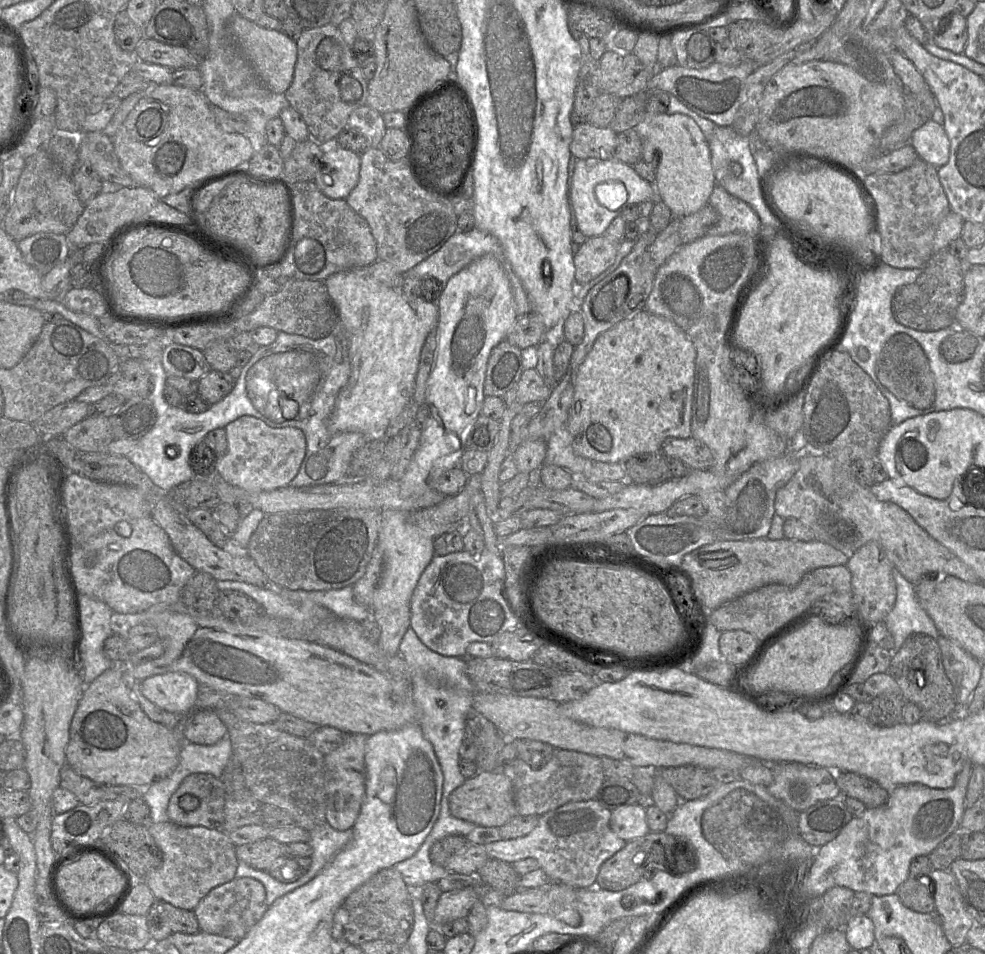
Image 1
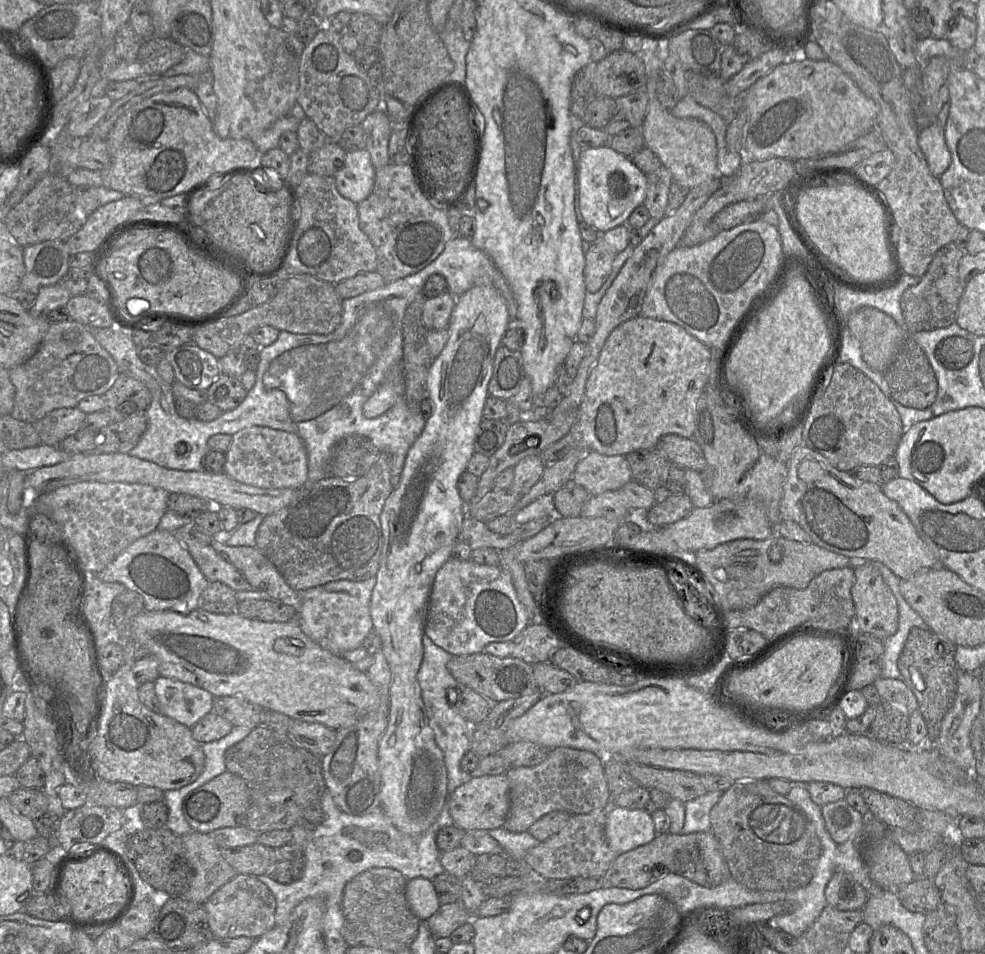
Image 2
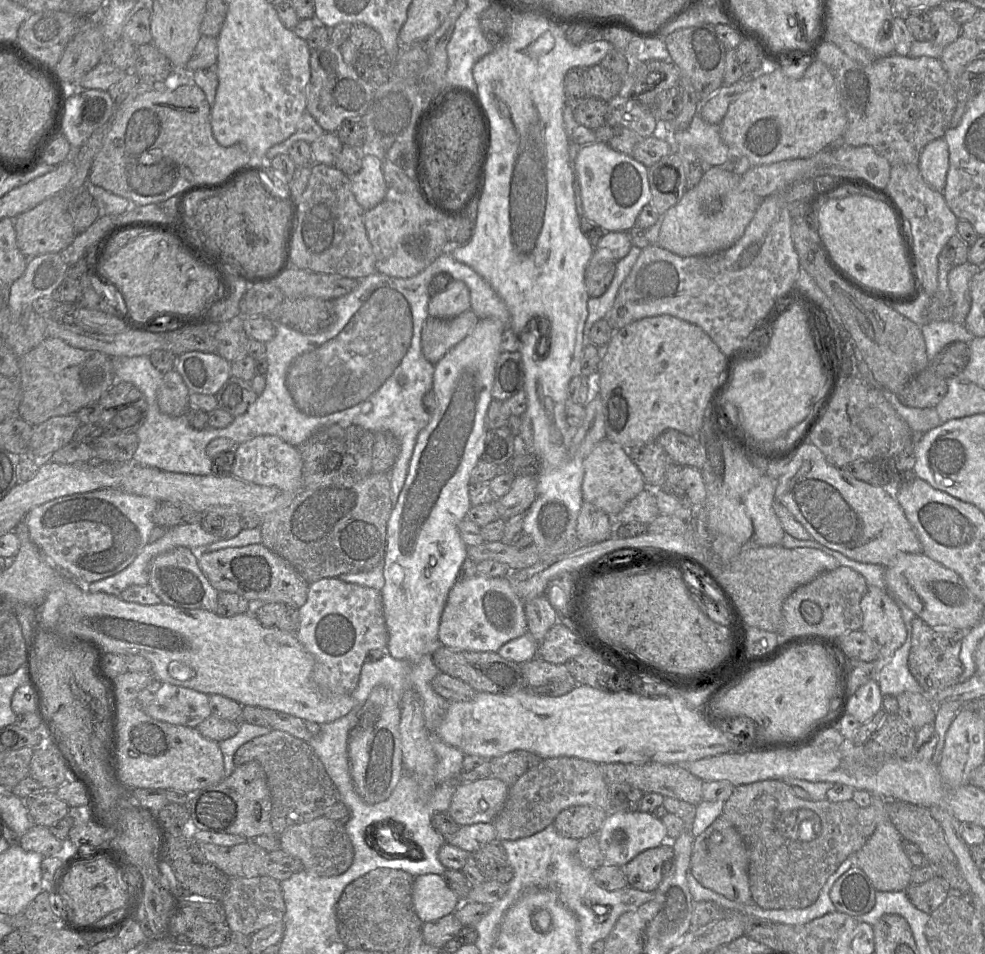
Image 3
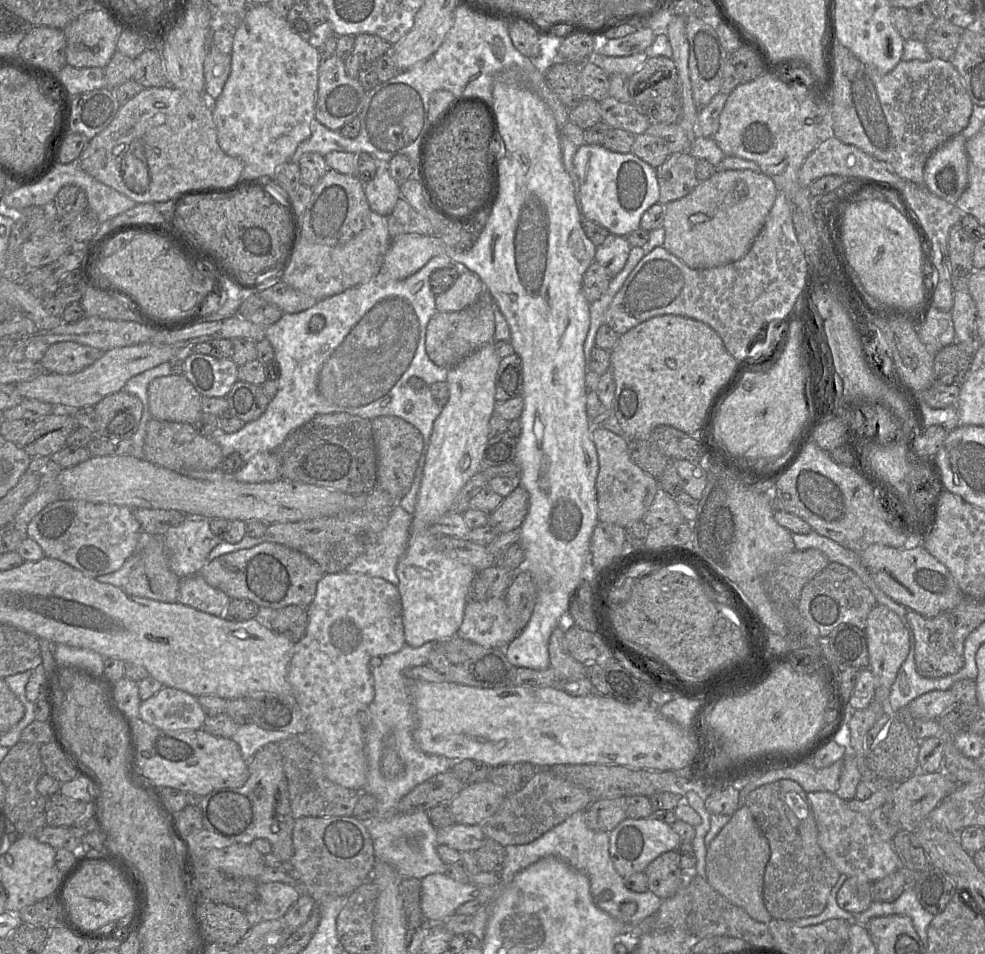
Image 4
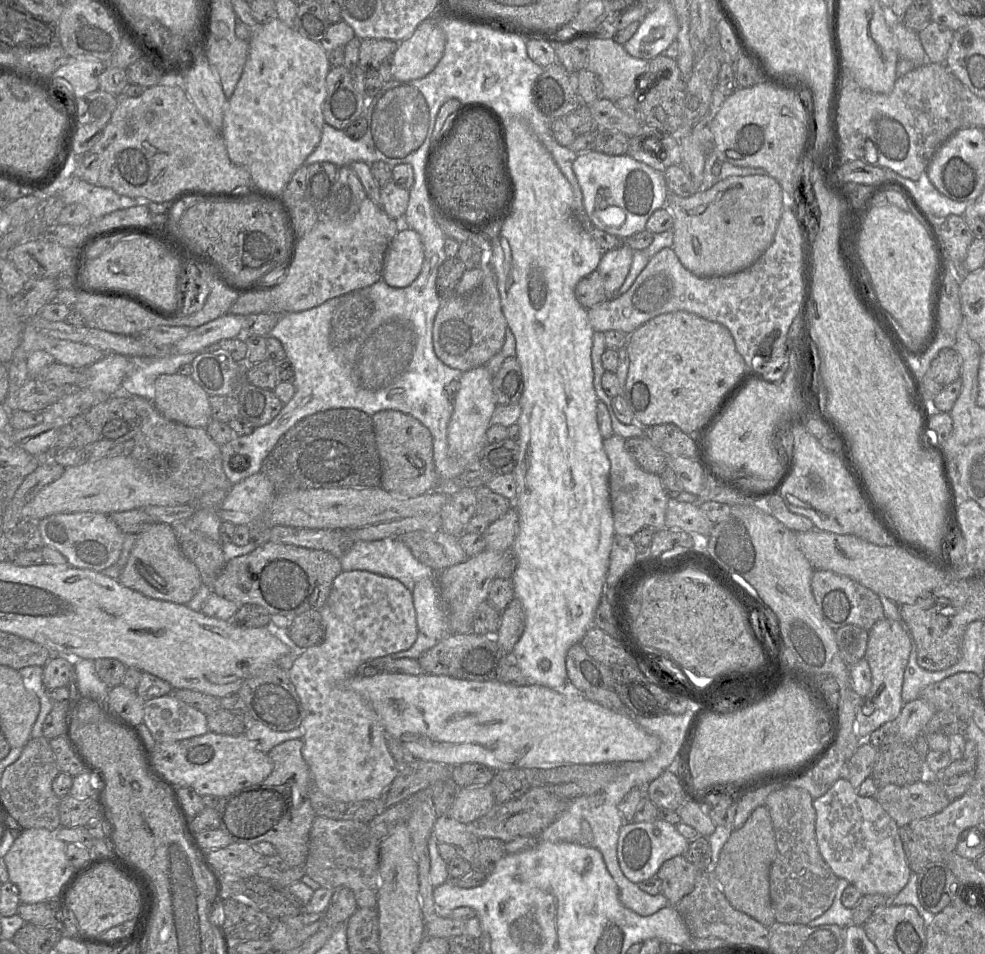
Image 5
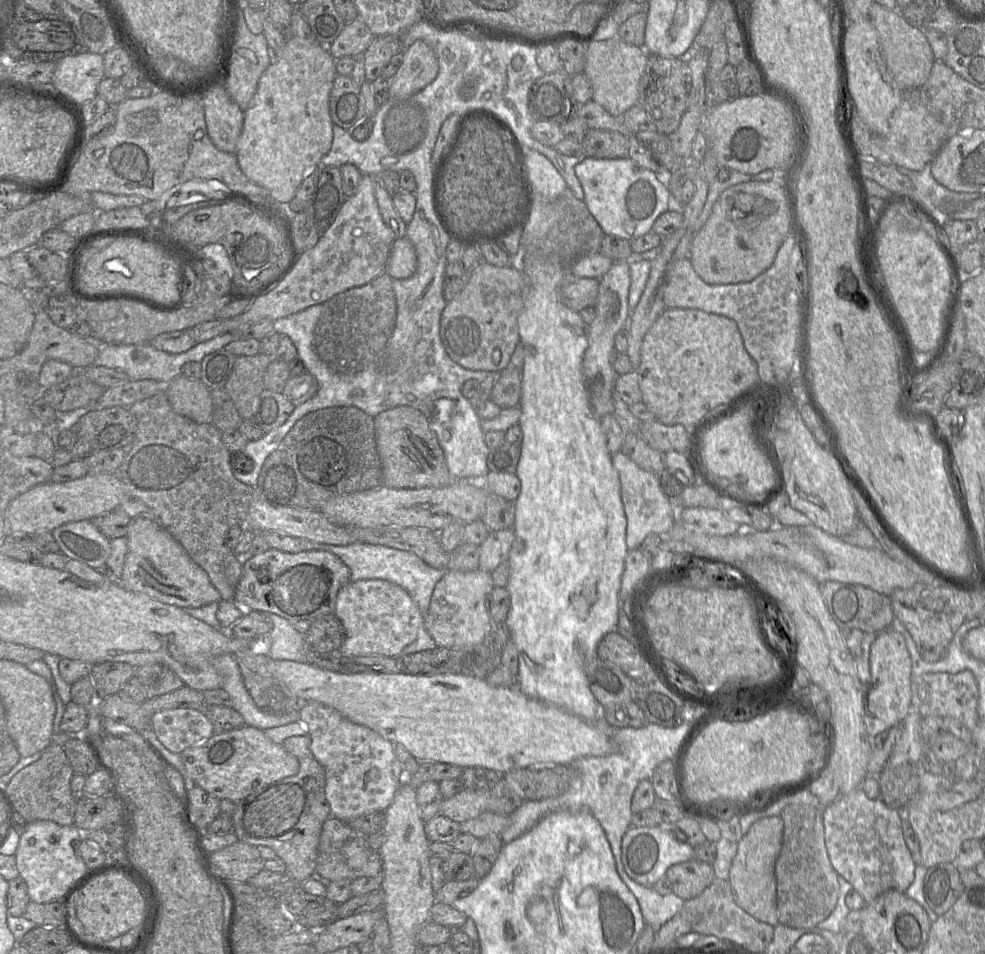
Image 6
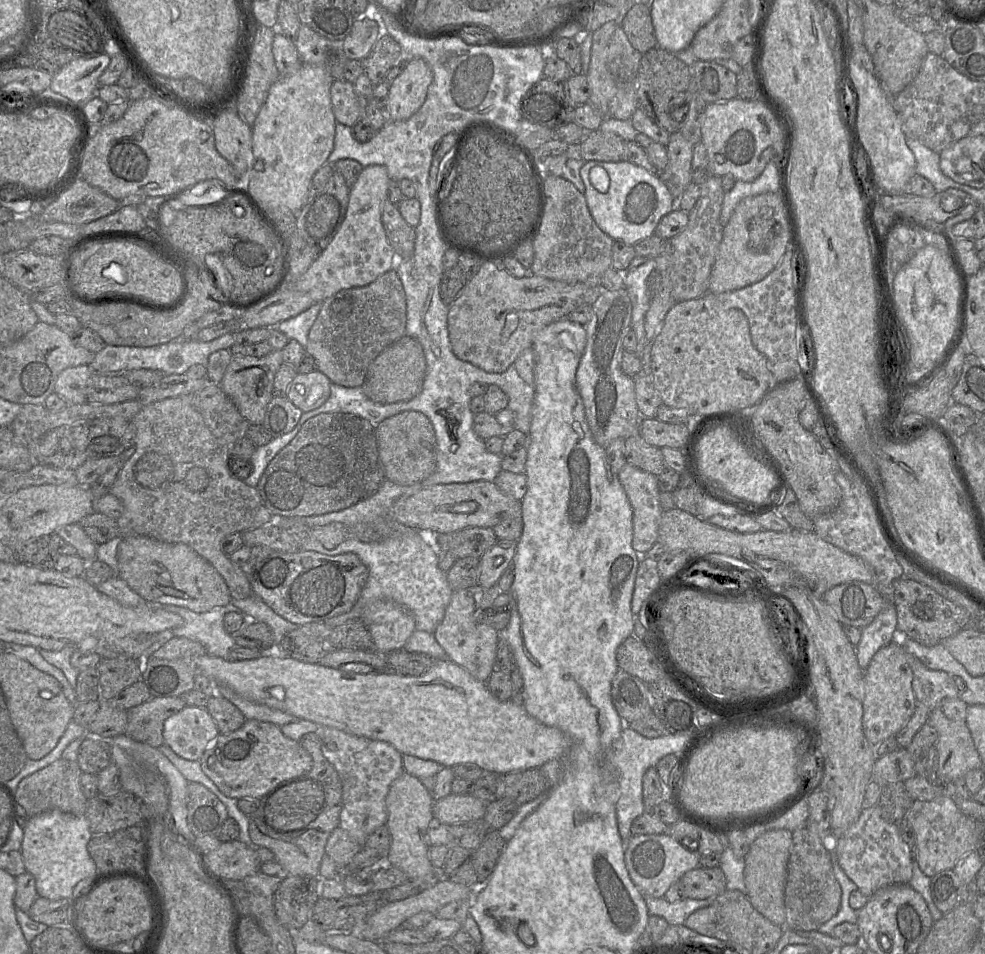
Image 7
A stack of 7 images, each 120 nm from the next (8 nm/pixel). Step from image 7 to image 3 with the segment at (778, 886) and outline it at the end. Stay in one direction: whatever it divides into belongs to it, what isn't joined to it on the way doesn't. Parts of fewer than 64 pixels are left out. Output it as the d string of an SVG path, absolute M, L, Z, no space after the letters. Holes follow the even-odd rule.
M722 815L702 834L695 837L690 861L690 872L695 879L705 888L730 900L757 905L751 895L748 865L748 851L742 837L733 824Z

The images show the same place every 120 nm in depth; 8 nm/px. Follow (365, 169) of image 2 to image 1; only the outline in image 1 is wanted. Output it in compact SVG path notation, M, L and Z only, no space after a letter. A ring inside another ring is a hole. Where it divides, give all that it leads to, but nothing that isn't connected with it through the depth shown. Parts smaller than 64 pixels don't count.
M337 144L328 145L313 182L326 197L346 200L358 184L360 164L360 153Z

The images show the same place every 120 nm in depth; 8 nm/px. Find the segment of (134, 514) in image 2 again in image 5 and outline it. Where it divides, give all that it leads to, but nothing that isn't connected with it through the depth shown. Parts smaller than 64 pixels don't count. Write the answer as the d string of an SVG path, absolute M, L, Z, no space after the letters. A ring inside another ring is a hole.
M92 512L58 513L37 522L44 546L60 552L72 567L101 572L117 563L125 534L108 515Z

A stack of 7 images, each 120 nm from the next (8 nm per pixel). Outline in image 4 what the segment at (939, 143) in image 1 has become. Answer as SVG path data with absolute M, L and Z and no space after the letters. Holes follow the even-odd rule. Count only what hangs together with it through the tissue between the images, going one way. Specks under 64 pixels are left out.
M962 133L957 134L949 139L940 150L934 151L926 161L924 167L924 185L930 192L951 204L956 204L968 184L966 141L967 139Z

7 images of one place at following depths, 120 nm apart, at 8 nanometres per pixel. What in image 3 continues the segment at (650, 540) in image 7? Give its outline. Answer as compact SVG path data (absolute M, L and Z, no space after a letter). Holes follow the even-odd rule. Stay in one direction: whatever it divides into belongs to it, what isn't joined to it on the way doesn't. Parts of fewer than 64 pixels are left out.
M604 438L598 442L583 461L583 500L614 517L626 504L647 487L645 479L629 457L628 450Z

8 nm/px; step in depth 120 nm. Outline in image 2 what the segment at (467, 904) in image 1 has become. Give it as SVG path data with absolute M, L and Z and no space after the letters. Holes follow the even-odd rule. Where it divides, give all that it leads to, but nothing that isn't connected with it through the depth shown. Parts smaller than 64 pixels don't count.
M461 901L441 905L429 917L427 927L435 938L449 937L451 933L472 919L472 915L464 908Z

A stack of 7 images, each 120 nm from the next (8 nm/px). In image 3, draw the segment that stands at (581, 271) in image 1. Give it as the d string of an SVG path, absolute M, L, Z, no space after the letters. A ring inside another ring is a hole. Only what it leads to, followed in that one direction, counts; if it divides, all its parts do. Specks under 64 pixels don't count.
M594 250L584 274L589 297L599 297L606 292L614 276L616 262L609 250Z

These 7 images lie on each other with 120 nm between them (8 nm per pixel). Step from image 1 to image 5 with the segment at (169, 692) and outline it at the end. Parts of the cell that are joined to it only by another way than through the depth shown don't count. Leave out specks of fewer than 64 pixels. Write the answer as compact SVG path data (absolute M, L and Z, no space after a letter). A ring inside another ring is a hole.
M172 694L144 703L143 724L156 742L175 742L209 732L207 715Z

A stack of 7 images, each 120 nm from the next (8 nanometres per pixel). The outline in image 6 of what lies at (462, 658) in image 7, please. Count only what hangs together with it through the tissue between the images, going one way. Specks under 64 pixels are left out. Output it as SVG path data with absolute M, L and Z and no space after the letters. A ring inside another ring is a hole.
M476 569L461 572L446 570L443 577L434 587L430 606L424 616L424 627L429 632L438 647L452 648L484 643L491 627L491 617L488 611L488 597L494 588L491 573Z

